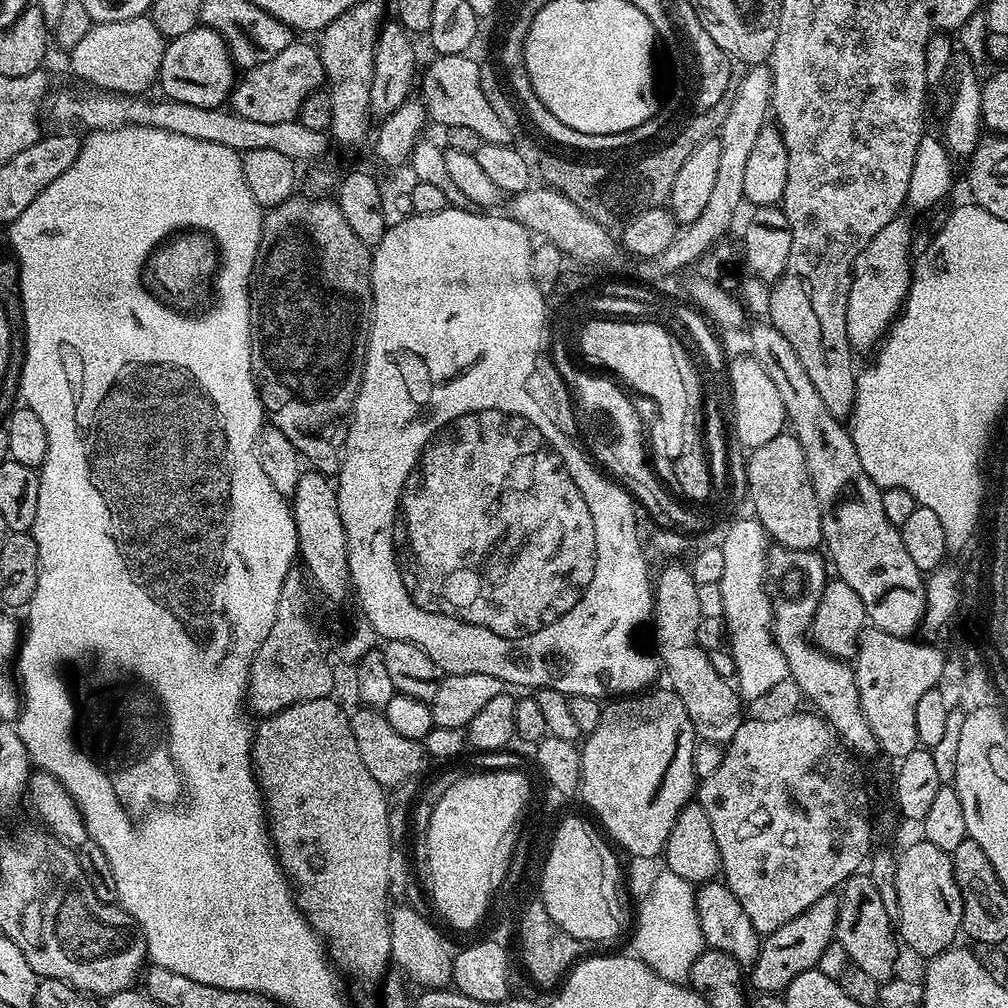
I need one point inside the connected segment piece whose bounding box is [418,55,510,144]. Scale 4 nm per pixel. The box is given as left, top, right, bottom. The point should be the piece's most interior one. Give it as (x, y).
(453, 96)

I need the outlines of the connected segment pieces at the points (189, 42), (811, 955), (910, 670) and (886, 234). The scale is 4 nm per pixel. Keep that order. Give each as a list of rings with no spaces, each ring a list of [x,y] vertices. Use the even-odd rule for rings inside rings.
[[[197,26],[190,30],[190,34],[171,37],[164,45],[158,88],[169,100],[186,102],[190,106],[219,108],[231,97],[237,79],[238,72],[226,42],[213,28]]]
[[[835,895],[818,898],[818,902],[798,914],[798,918],[786,922],[786,926],[778,926],[778,930],[763,937],[760,957],[750,968],[750,984],[752,980],[757,993],[783,993],[790,986],[790,982],[798,978],[798,974],[816,967],[818,958],[822,958],[822,950],[826,950],[826,946],[830,946],[830,942],[836,938],[839,905],[839,899]]]
[[[869,627],[860,633],[856,644],[854,671],[862,714],[874,730],[876,747],[881,753],[899,758],[920,744],[914,713],[926,690],[937,687],[942,678],[945,653],[932,644],[919,644],[916,638],[886,634]]]
[[[904,218],[891,220],[871,242],[864,247],[862,254],[852,267],[852,281],[846,302],[846,334],[853,349],[875,349],[884,339],[885,332],[892,327],[893,320],[900,315],[908,288],[912,284],[912,228]]]

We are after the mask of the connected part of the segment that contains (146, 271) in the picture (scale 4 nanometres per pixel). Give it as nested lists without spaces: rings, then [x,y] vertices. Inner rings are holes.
[[[172,228],[159,235],[157,244],[149,247],[145,255],[146,262],[142,262],[138,282],[150,298],[190,318],[202,318],[213,312],[227,260],[224,248],[216,241],[216,236],[210,234],[210,230],[178,232],[178,228]]]

